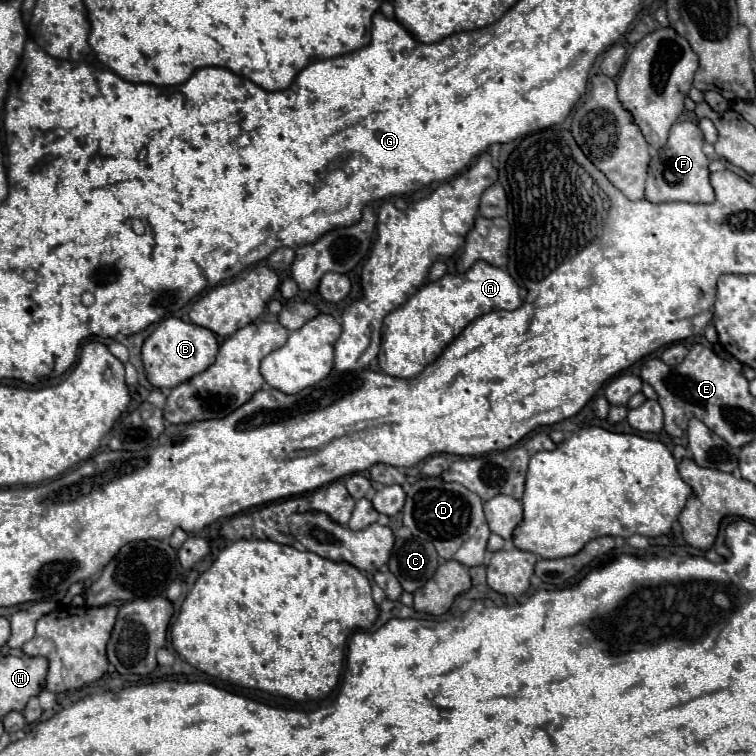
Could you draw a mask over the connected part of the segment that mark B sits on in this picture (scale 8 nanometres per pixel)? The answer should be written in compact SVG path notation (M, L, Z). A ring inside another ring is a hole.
M171 316L163 320L143 344L143 366L147 372L147 380L155 388L175 388L191 380L195 374L207 370L211 362L215 362L217 352L219 344L211 330Z

